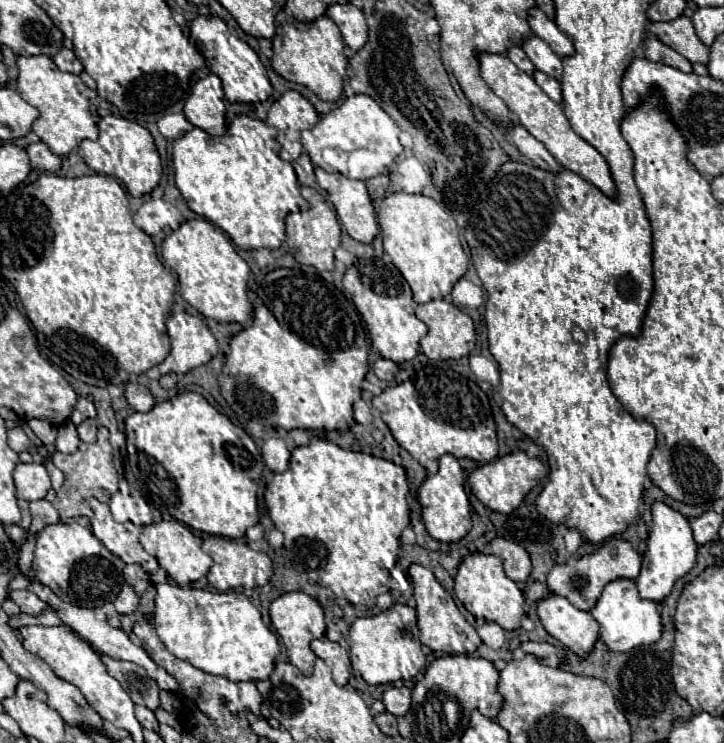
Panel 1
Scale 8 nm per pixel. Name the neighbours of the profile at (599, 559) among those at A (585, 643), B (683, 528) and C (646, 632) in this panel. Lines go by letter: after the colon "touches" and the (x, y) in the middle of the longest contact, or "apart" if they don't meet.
A: touches (569, 602)
B: touches (640, 569)
C: touches (607, 584)

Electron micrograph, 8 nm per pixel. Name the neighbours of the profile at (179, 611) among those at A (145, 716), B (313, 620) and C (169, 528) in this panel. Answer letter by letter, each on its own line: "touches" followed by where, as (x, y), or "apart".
A: apart
B: touches (276, 635)
C: touches (183, 586)

